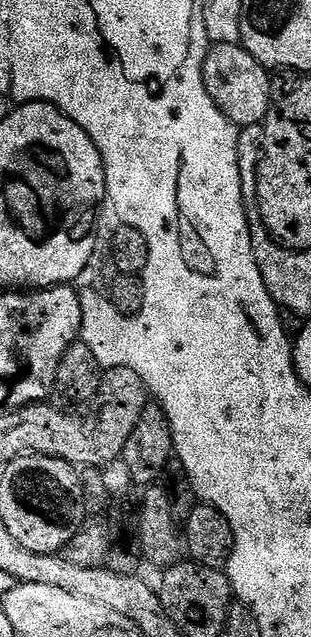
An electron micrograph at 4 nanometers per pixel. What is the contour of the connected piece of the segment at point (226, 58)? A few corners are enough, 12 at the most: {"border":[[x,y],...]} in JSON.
{"border":[[241,44],[212,45],[203,79],[237,124],[266,123],[271,78]]}

